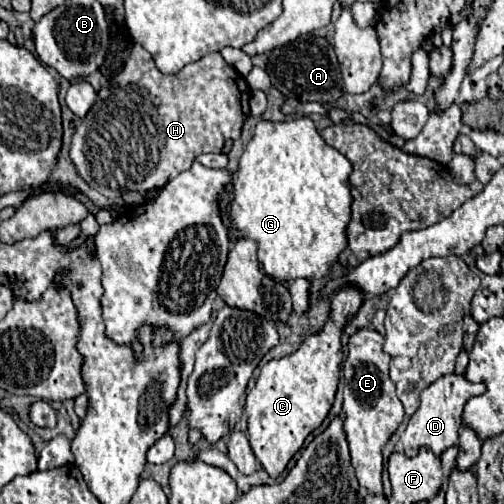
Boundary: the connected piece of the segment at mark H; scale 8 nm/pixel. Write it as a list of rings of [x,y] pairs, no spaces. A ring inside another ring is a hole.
[[[135,43],[121,73],[99,91],[97,101],[77,127],[71,161],[87,185],[109,199],[127,191],[151,191],[165,187],[169,179],[189,169],[197,155],[219,153],[225,139],[239,137],[247,117],[247,83],[225,63],[221,53],[209,53],[175,75],[163,75],[149,51]],[[239,87],[245,87],[245,111]]]

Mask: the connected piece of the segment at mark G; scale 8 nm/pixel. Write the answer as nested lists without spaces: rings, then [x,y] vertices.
[[[295,117],[281,123],[257,123],[255,135],[241,155],[239,171],[233,181],[235,199],[231,203],[231,219],[245,237],[257,241],[257,257],[269,277],[293,281],[297,277],[321,279],[329,275],[331,265],[347,247],[347,223],[353,203],[349,187],[351,171],[349,159],[323,141],[309,117]]]

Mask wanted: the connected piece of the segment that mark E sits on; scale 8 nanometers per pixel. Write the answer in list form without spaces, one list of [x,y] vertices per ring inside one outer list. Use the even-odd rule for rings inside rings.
[[[359,329],[349,337],[349,355],[345,373],[345,435],[351,449],[351,461],[359,483],[375,495],[383,495],[383,447],[403,421],[403,405],[395,395],[395,383],[389,379],[389,355],[383,353],[383,337],[375,329]]]

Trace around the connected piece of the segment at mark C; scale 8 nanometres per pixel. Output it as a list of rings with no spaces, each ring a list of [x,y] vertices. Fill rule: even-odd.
[[[357,287],[337,291],[331,299],[331,319],[327,325],[319,333],[307,337],[295,353],[281,359],[271,359],[261,369],[255,389],[247,395],[247,437],[255,457],[273,479],[301,449],[307,435],[323,423],[333,405],[343,361],[341,333],[345,323],[361,307],[363,297],[363,291],[357,291]]]

